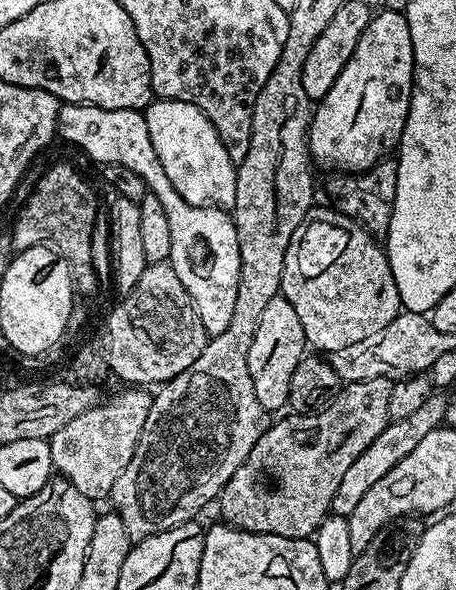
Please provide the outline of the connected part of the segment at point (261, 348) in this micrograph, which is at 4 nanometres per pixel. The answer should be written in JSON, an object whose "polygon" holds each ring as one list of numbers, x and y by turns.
{"polygon":[[284,295,270,297,270,302,266,304,266,309,262,317,258,320,258,329,254,333,254,341,250,341,250,353,248,354,248,364,250,365,250,381,254,381,254,393,258,397,258,405,262,405,265,411,275,413,279,407,288,407,288,394,290,393,290,381,298,369,298,365,304,360,306,354,306,344,304,341,304,330,302,321,298,321,298,313,294,313,294,305,286,301]]}

